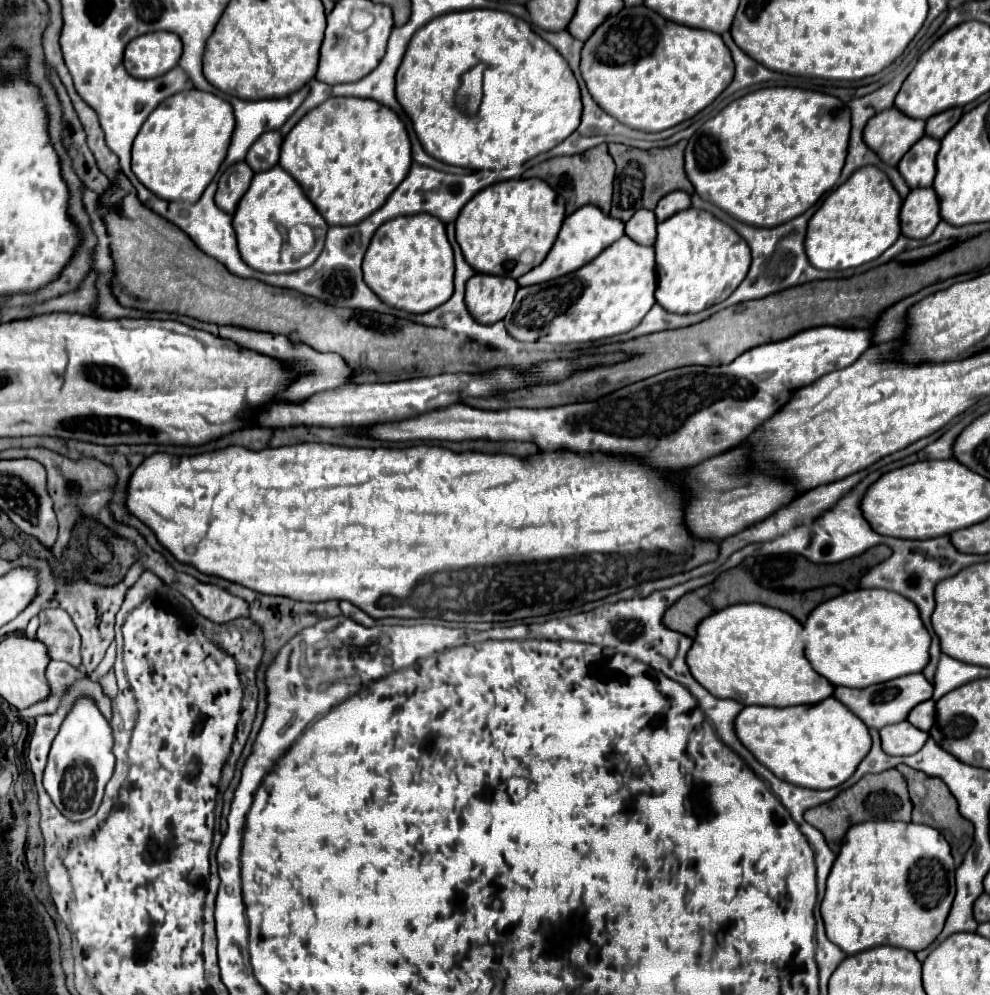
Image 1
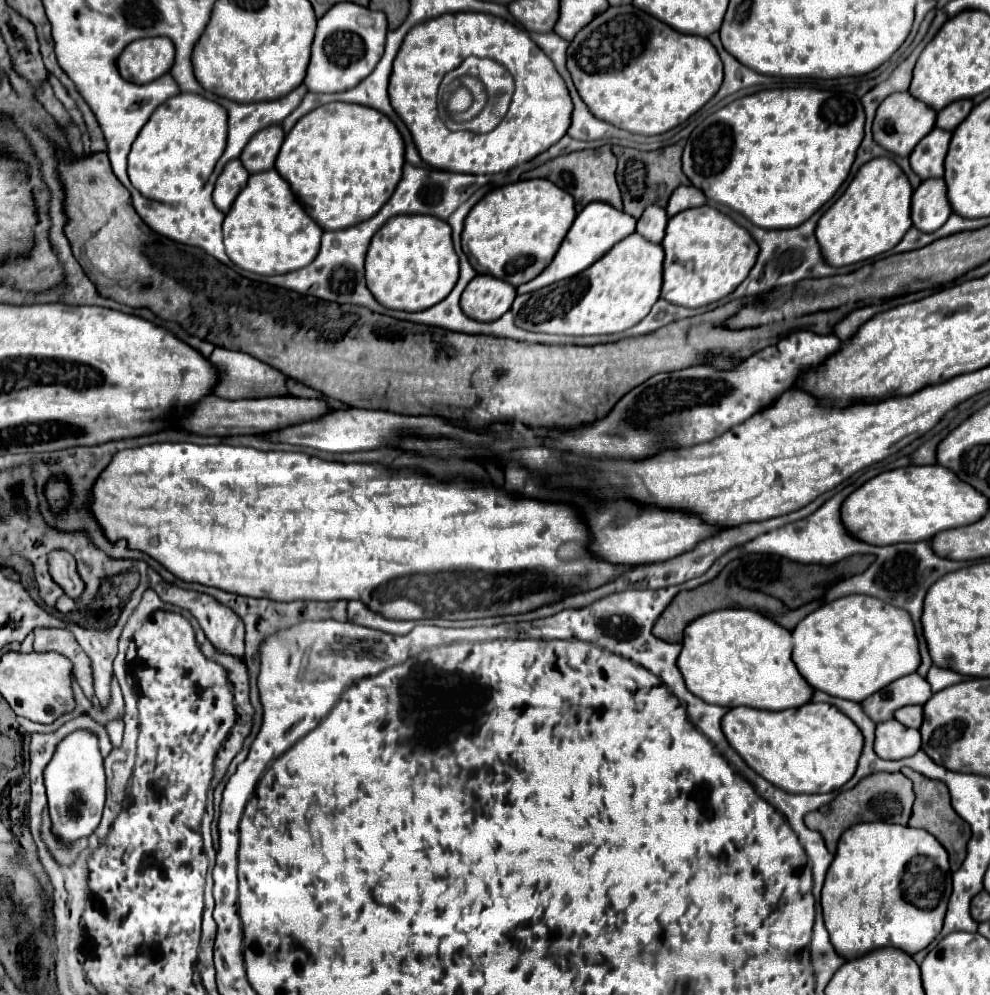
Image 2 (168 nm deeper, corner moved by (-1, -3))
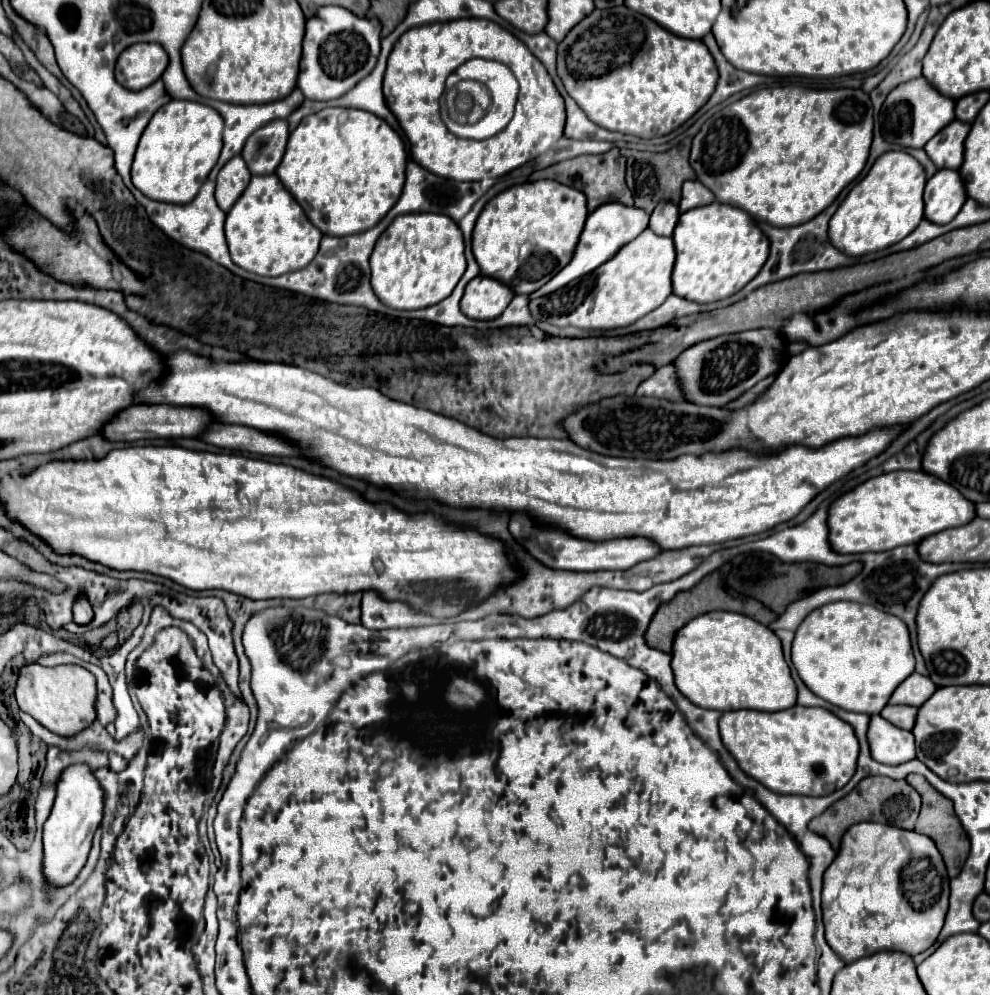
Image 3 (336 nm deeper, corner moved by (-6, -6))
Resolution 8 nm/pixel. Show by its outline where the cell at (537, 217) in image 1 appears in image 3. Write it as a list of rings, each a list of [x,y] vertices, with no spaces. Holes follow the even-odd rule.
[[[556,180],[526,182],[500,192],[484,206],[472,232],[480,272],[506,282],[516,294],[532,294],[570,262],[582,228],[566,226],[584,226],[586,216],[586,196]]]

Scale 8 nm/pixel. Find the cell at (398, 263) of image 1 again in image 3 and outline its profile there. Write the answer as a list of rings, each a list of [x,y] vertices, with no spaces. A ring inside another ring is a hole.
[[[404,214],[378,238],[370,256],[372,288],[382,304],[396,310],[420,310],[448,298],[466,270],[464,240],[458,224],[444,214]]]

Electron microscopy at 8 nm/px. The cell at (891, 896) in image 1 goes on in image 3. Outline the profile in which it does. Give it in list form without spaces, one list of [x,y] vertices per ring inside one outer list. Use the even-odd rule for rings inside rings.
[[[854,824],[844,834],[838,856],[824,874],[822,920],[826,928],[826,940],[846,964],[880,950],[900,950],[916,956],[936,942],[944,926],[948,896],[950,878],[932,838],[910,830],[898,830],[888,824]]]

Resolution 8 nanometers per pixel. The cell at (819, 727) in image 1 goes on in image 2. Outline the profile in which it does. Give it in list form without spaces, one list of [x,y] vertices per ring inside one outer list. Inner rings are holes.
[[[805,703],[797,709],[783,709],[783,711],[761,711],[751,707],[733,707],[721,719],[721,729],[729,741],[729,745],[741,755],[741,759],[757,771],[763,779],[771,785],[789,791],[789,793],[829,793],[845,785],[855,769],[863,749],[861,731],[851,719],[845,719],[837,707],[829,703]]]

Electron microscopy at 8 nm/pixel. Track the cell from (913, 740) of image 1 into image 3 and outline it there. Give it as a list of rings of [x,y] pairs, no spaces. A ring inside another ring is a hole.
[[[872,716],[868,728],[868,742],[876,762],[902,764],[916,758],[916,744],[912,732],[896,728],[882,716]]]

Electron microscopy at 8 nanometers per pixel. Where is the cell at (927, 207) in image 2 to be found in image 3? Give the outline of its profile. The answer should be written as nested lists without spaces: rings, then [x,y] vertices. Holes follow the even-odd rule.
[[[938,170],[924,190],[924,218],[934,224],[950,222],[966,202],[964,184],[956,170]]]

